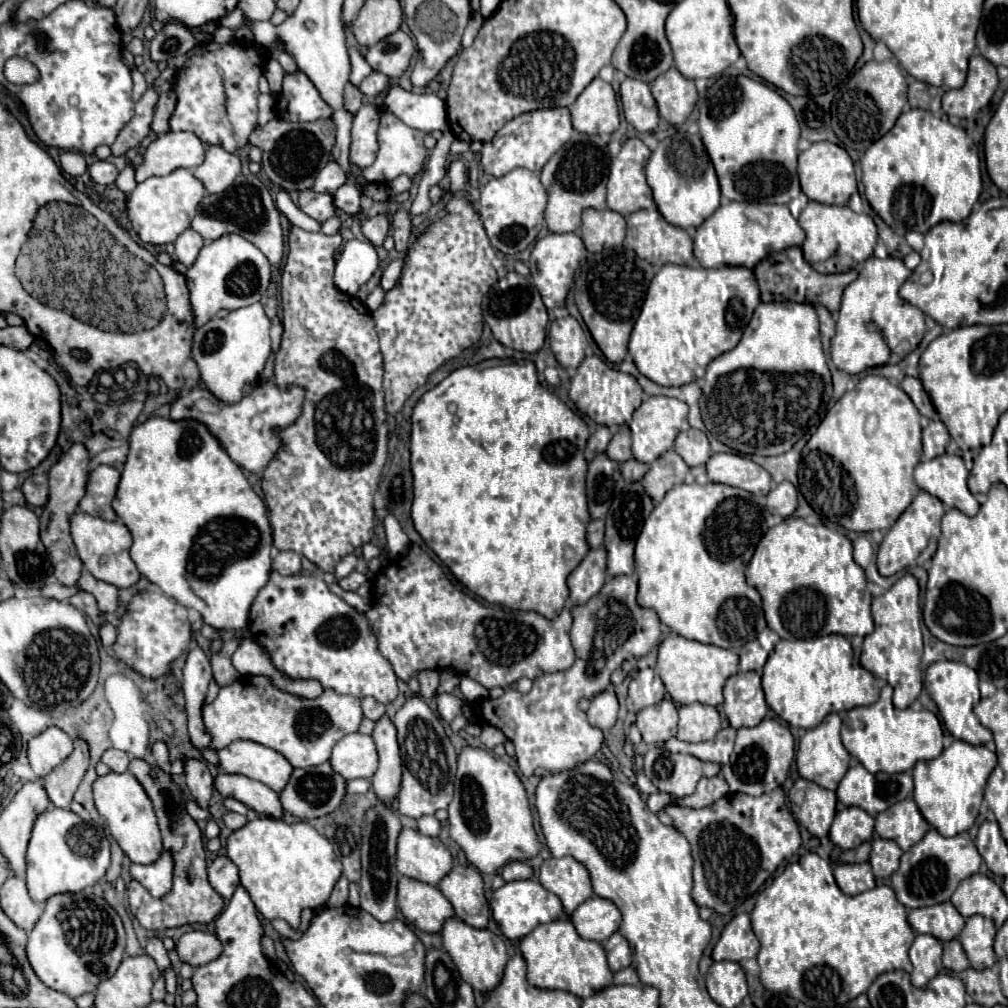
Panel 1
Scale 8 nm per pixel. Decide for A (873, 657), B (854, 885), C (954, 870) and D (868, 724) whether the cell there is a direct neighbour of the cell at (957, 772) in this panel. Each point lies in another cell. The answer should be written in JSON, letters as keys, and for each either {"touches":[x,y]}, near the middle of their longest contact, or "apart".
{"A":"apart","B":"apart","C":{"touches":[942,834]},"D":{"touches":[927,759]}}

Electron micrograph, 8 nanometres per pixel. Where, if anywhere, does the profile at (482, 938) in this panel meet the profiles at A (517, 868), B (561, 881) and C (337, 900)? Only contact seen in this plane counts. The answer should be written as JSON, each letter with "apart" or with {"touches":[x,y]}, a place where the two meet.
{"A":"apart","B":"apart","C":"apart"}

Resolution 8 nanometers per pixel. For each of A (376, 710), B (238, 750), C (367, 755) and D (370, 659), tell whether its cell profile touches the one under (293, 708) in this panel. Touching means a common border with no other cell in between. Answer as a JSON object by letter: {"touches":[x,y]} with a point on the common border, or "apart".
{"A":{"touches":[361,708]},"B":{"touches":[264,746]},"C":{"touches":[339,740]},"D":{"touches":[342,693]}}

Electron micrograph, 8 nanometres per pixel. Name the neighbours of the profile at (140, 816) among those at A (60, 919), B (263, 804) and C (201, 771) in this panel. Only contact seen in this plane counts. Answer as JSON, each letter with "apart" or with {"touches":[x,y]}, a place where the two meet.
{"A":"apart","B":"apart","C":"apart"}

